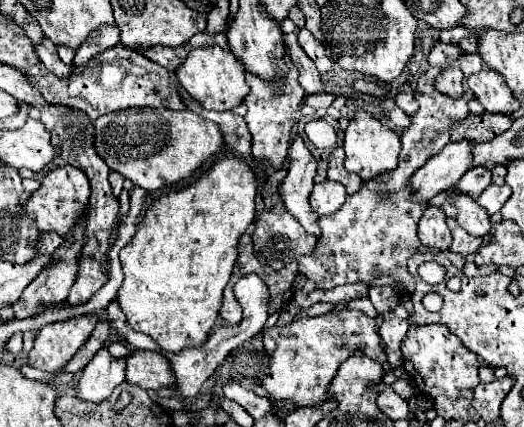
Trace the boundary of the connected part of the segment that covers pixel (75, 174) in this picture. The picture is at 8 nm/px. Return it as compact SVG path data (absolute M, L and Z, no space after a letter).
M64 165L64 167L54 167L52 171L46 173L46 177L40 181L40 187L26 201L24 209L26 213L34 215L34 221L40 231L56 231L60 235L66 235L74 227L76 219L84 213L88 197L90 197L90 185L86 173L82 173L82 169Z

